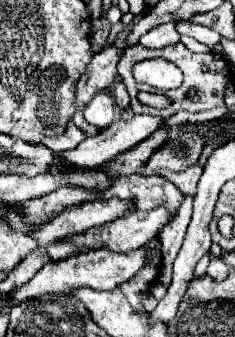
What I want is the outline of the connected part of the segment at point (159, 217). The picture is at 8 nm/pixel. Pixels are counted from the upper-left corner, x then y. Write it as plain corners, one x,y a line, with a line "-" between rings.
154,207
152,211
142,211
142,213
130,213
126,219
120,219
120,221
114,221
106,227
102,227
100,231
88,231
88,235
78,235
76,239
68,241
68,243
62,243
62,245
54,245
54,247
48,247
48,253
52,257
52,261
56,259
66,259
72,255
74,247
76,245
86,245
86,247
106,247
106,249
112,249
112,251
120,251
120,253
126,253
130,249
138,249
142,245
146,245
150,239
158,237
158,233
176,217
176,213
168,211
166,207

